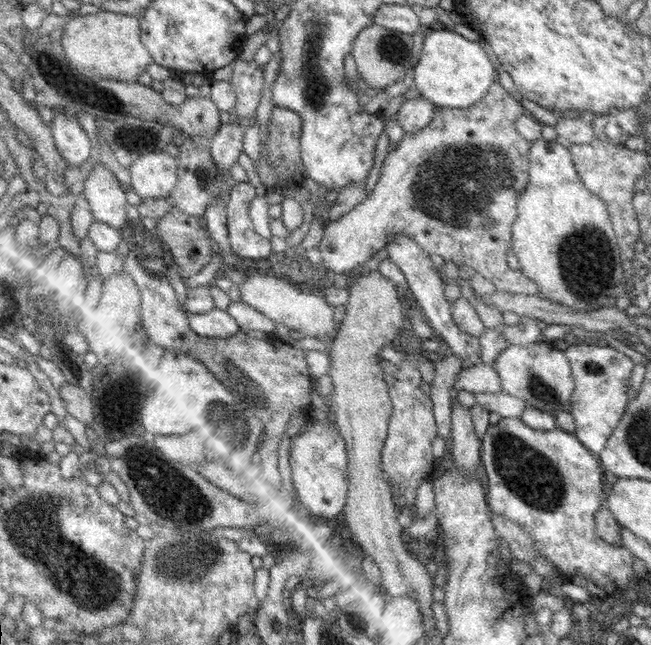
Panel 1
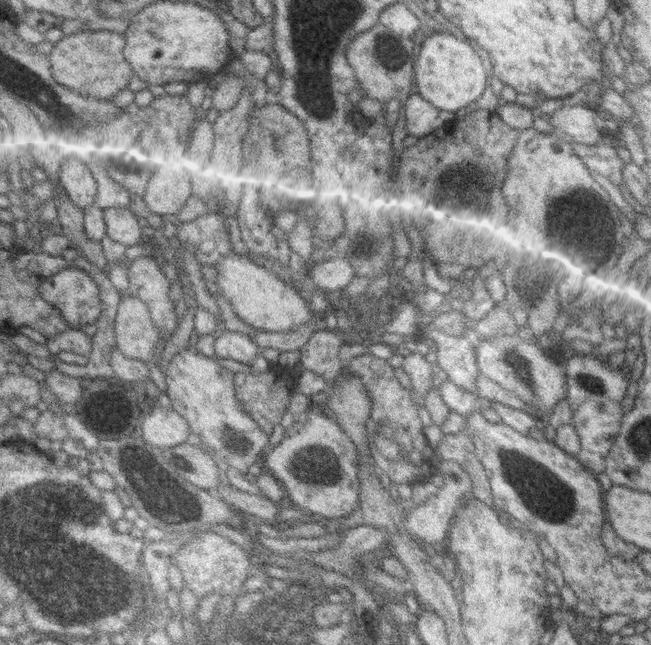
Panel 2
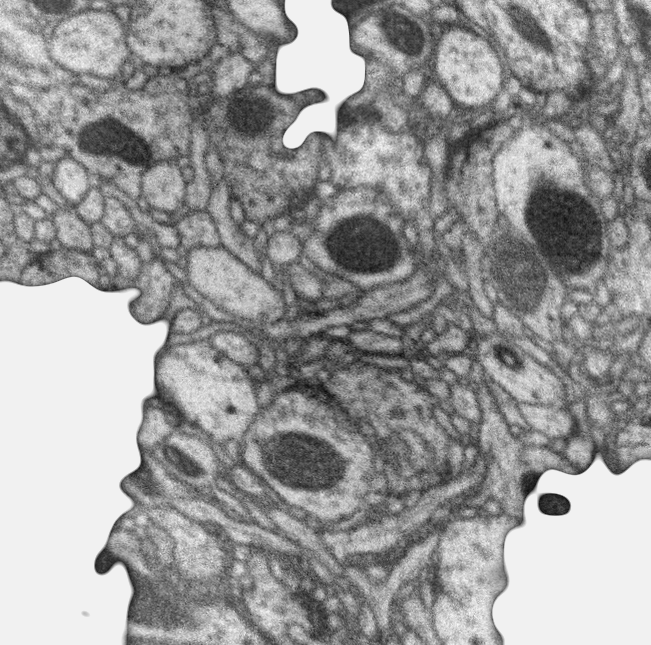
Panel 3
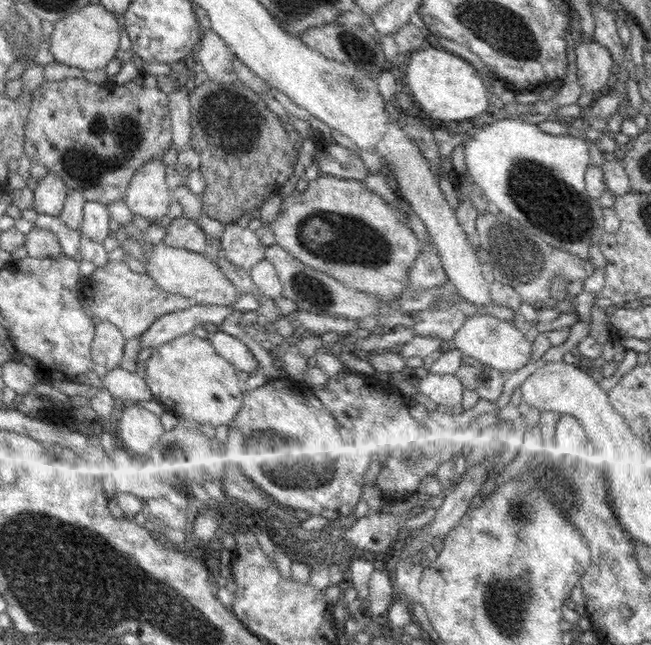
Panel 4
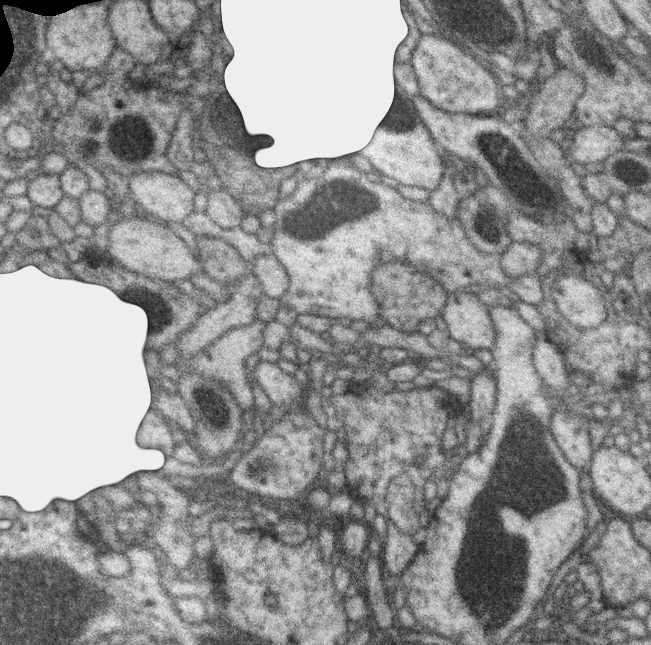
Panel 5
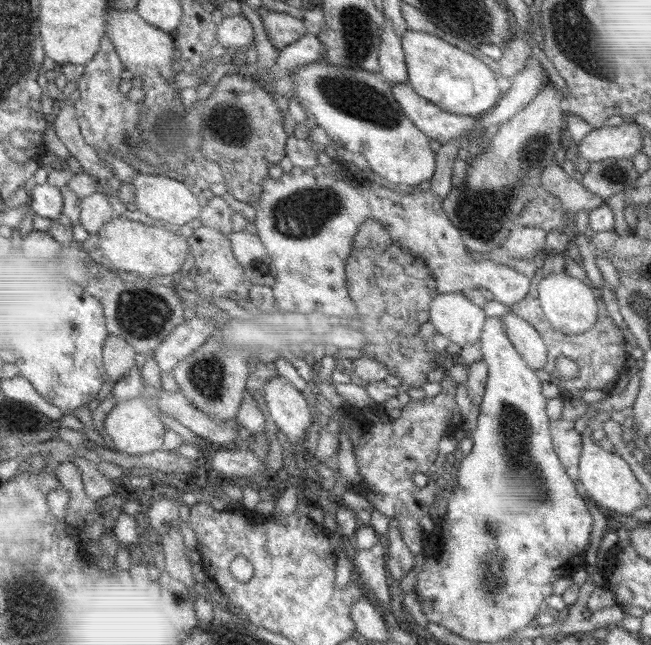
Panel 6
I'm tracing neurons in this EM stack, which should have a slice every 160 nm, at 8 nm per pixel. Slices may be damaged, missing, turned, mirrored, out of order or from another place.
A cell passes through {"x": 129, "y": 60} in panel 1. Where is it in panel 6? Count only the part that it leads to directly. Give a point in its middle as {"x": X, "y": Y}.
{"x": 73, "y": 21}

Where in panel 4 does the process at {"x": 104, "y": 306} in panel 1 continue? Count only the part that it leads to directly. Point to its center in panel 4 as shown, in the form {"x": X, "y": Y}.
{"x": 110, "y": 344}

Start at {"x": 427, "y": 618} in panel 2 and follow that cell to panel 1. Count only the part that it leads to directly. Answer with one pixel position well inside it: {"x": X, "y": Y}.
{"x": 404, "y": 623}

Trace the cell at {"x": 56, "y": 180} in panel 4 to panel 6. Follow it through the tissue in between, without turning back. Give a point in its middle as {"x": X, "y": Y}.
{"x": 48, "y": 202}

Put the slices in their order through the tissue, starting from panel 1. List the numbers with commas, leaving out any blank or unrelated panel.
1, 2, 3, 4, 5, 6

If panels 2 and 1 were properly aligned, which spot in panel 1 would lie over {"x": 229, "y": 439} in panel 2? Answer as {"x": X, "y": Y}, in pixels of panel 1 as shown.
{"x": 222, "y": 420}

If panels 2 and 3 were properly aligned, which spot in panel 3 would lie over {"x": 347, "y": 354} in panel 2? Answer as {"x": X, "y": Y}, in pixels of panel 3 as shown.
{"x": 363, "y": 356}

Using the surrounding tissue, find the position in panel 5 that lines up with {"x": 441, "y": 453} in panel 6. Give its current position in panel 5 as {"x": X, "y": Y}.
{"x": 441, "y": 442}

